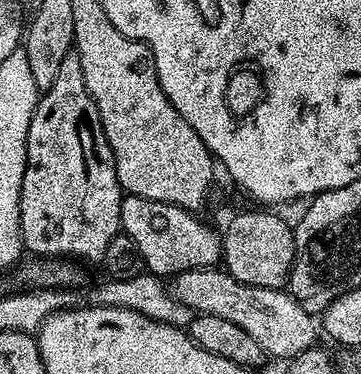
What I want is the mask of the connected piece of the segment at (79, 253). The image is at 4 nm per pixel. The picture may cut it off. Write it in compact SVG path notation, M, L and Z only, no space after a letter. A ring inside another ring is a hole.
M71 50L65 61L61 61L61 70L51 88L40 94L33 121L29 121L27 164L25 177L21 181L21 233L24 248L35 257L73 259L87 265L102 264L109 241L113 241L113 237L121 231L119 218L123 196L97 105L93 97L89 97L89 89L85 89L81 61L75 50Z

